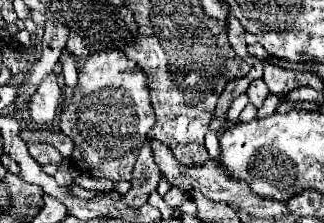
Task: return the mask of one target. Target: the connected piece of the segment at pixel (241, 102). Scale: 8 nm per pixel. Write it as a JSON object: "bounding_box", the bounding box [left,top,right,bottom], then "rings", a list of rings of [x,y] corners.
{"bounding_box":[228,93,249,120],"rings":[[[246,93],[241,94],[238,98],[234,100],[229,111],[228,118],[230,120],[238,120],[240,113],[249,104],[249,99]]]}

